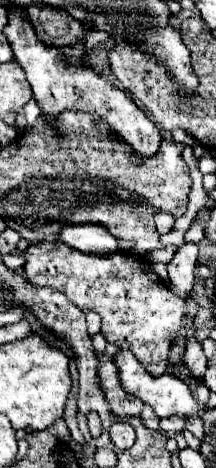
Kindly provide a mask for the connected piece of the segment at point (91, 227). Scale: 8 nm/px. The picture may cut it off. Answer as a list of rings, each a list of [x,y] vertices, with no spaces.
[[[79,224],[79,226],[63,226],[59,230],[59,242],[77,248],[81,252],[117,252],[117,240],[109,234],[105,226],[95,224]]]

